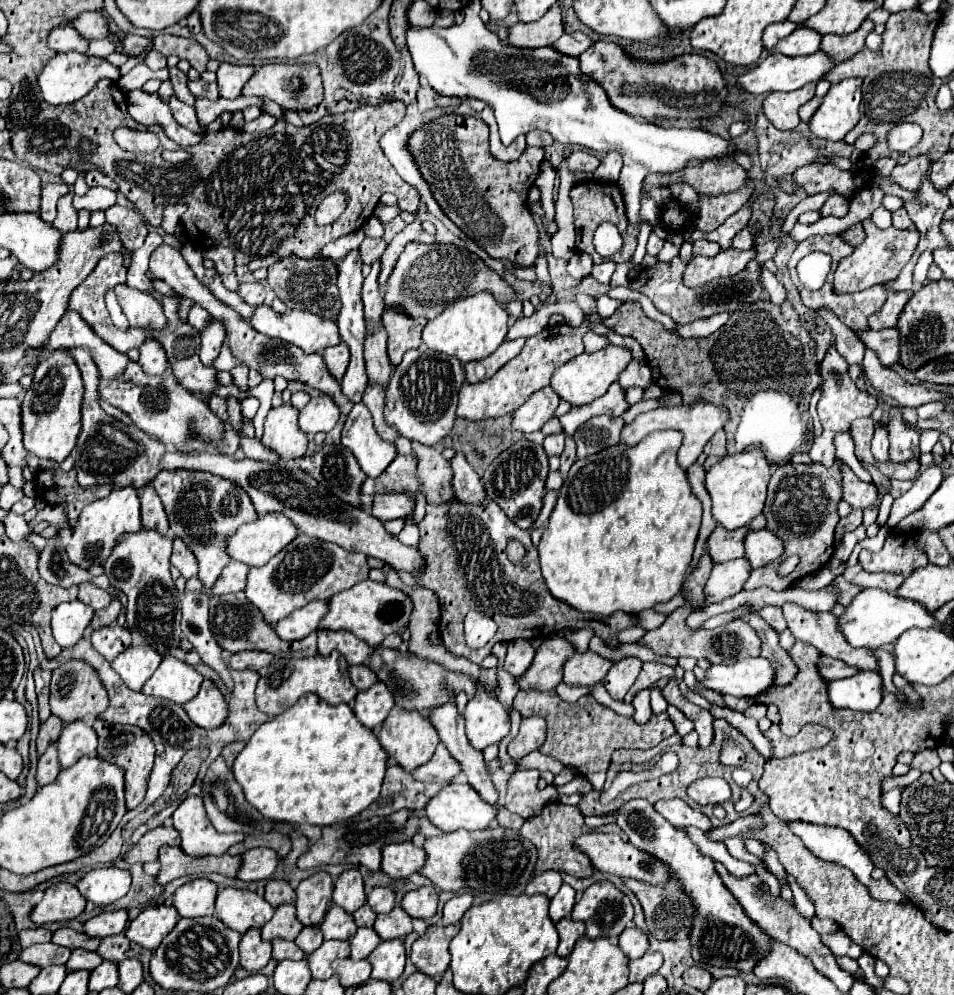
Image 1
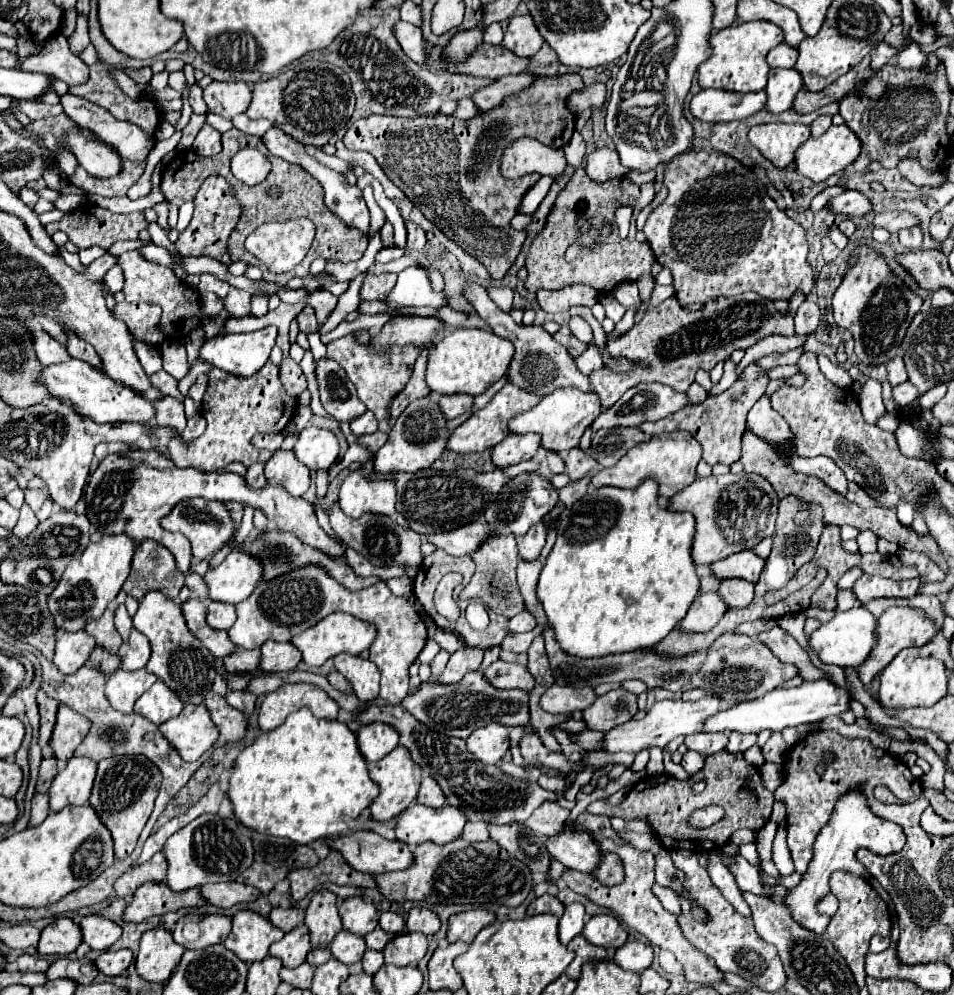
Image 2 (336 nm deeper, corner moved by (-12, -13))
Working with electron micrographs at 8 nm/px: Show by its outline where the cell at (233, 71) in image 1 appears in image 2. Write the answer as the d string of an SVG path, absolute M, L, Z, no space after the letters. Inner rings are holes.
M213 81L203 89L203 99L211 113L221 115L225 119L233 119L237 113L243 113L249 107L251 89L243 81Z

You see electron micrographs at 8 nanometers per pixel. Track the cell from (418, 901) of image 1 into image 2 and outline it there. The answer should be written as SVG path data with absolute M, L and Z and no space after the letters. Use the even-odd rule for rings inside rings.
M413 907L407 915L407 931L411 933L423 933L423 935L435 935L441 927L441 921L439 917L431 911L431 909L425 909L425 907Z

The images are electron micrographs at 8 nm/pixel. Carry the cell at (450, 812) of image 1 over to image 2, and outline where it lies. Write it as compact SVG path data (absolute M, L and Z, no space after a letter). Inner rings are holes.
M413 803L397 817L395 837L409 847L421 845L425 841L445 845L461 835L465 823L467 819L463 817L463 813L459 813L459 809L453 809L451 805L431 809Z

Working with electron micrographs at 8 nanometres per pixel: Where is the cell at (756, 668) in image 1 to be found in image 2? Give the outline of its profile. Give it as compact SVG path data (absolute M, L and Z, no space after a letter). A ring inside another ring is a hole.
M707 695L699 701L657 701L645 715L645 719L641 721L627 721L611 731L605 733L603 741L601 741L601 749L607 753L639 753L643 749L649 747L665 747L673 737L679 735L691 735L695 733L695 729L699 729L699 721L703 721L703 717L711 717L711 713L719 711L719 699Z

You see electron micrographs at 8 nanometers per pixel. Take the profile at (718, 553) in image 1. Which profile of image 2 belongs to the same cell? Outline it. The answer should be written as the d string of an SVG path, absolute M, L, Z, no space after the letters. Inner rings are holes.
M731 579L731 581L721 581L719 595L731 609L743 609L751 603L753 589L755 589L755 585L749 581Z

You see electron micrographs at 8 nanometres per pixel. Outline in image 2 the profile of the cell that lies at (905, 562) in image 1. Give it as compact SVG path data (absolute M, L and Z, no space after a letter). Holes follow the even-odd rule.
M863 575L855 581L853 593L859 599L861 605L879 599L879 597L913 597L919 587L919 579L909 579L909 581L891 581L885 577L871 577Z

